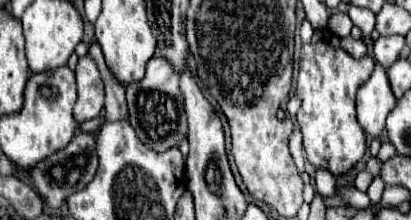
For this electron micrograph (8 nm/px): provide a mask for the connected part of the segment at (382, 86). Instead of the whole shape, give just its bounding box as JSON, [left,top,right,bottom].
[357,64,395,138]

